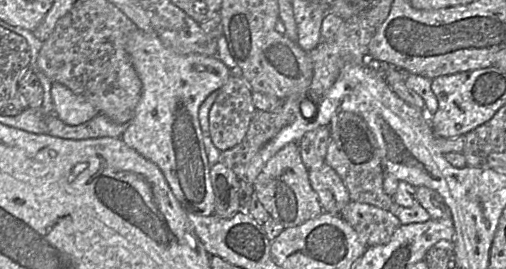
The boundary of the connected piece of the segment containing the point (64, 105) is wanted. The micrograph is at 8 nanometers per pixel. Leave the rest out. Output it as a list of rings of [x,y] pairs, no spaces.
[[[58,82],[52,83],[51,96],[54,103],[54,114],[67,125],[82,125],[99,114],[89,100],[75,94]]]

